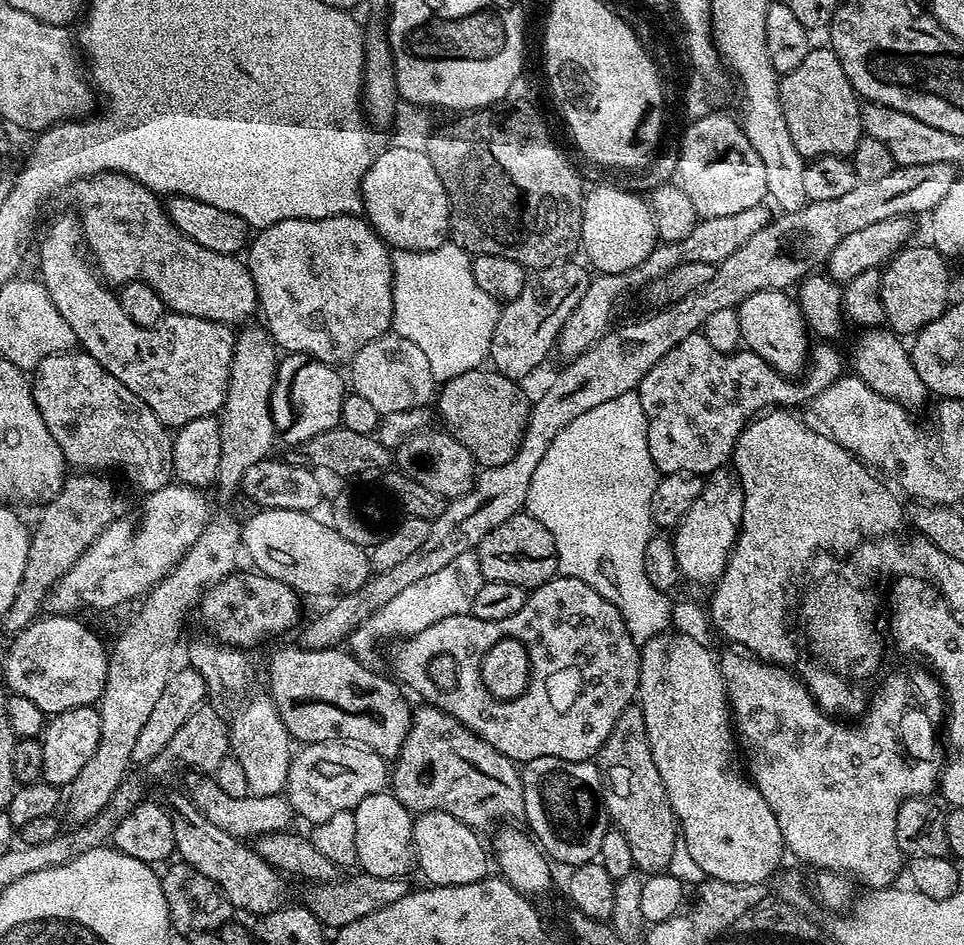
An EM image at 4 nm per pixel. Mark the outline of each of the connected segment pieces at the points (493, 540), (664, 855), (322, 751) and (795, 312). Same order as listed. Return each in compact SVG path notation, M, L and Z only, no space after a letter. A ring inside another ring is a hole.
M527 512L506 518L502 526L490 530L490 534L482 538L474 551L485 580L511 582L514 586L522 586L527 592L544 585L559 571L553 536L546 530L546 526L542 526Z
M634 702L626 710L622 710L618 722L614 722L610 738L606 738L606 742L600 747L598 767L600 781L604 784L604 805L608 807L609 817L614 818L614 827L626 834L626 842L630 842L630 854L634 854L636 868L644 874L668 872L672 859L676 856L676 844L678 848L678 821L668 801L666 786L662 786L662 774L658 774L658 766L654 766L654 754L650 754L650 738L646 738L646 722L639 703ZM620 784L624 784L628 791L621 796Z
M327 740L297 747L288 764L286 799L297 817L315 826L342 811L351 812L370 794L385 791L390 784L390 764L370 746L353 740Z
M762 290L758 294L750 294L750 298L743 300L736 309L736 313L742 326L743 347L770 362L770 366L774 366L774 370L783 376L796 378L805 371L810 359L810 333L799 303L788 295L784 290Z

